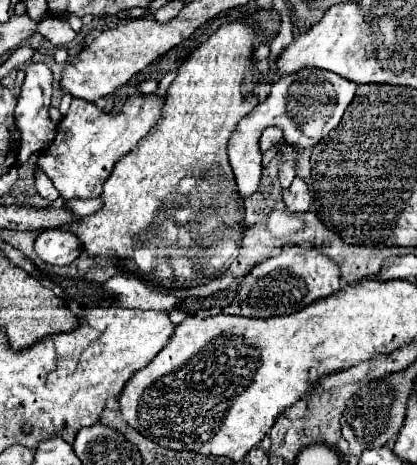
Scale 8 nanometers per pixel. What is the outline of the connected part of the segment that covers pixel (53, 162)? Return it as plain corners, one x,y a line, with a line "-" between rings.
152,92
150,96
132,94
120,112
102,112
96,104
84,100
72,100
68,114
58,124
54,142
40,152
36,170
42,170
60,192
64,202
74,198
94,198
102,194
102,186
108,180
114,164
120,156
130,152
138,140
158,122
166,94

